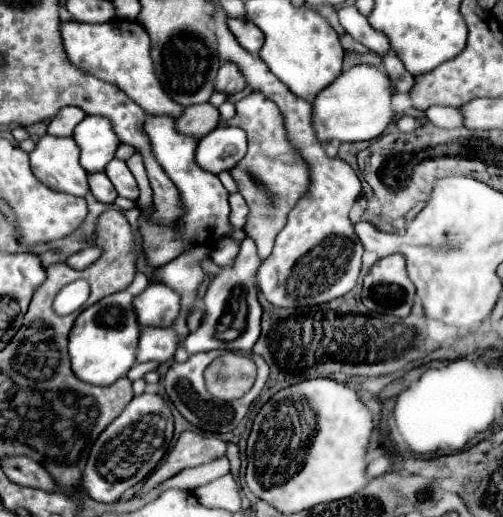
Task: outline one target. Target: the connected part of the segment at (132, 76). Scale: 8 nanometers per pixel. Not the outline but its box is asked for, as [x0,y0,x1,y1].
[61,19,183,119]

